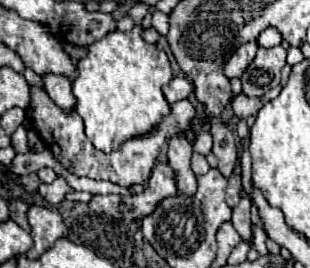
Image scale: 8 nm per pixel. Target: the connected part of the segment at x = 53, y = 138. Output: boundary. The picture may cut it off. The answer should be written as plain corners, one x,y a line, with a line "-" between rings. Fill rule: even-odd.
31,85
31,103
27,107
27,119
31,121
31,127
39,133
41,141
47,141
47,147
51,149
51,153
57,157
57,161
71,171
73,175
79,177
89,177
89,179
107,179
107,181
121,185
121,187
131,187
131,185
141,185
149,179
151,169
155,165
155,159
159,155
161,145
175,133
181,133
187,129
187,123
195,117
195,109
193,105
185,99
179,103
171,105
171,113
167,117
163,117
163,121
159,125
155,125
151,131
127,139
119,149
111,151
111,153
101,153
97,151
91,141
85,137
83,133
83,123
81,117
71,109
71,111
63,111
61,107
57,107
53,103
53,99
45,93
43,87
39,85

